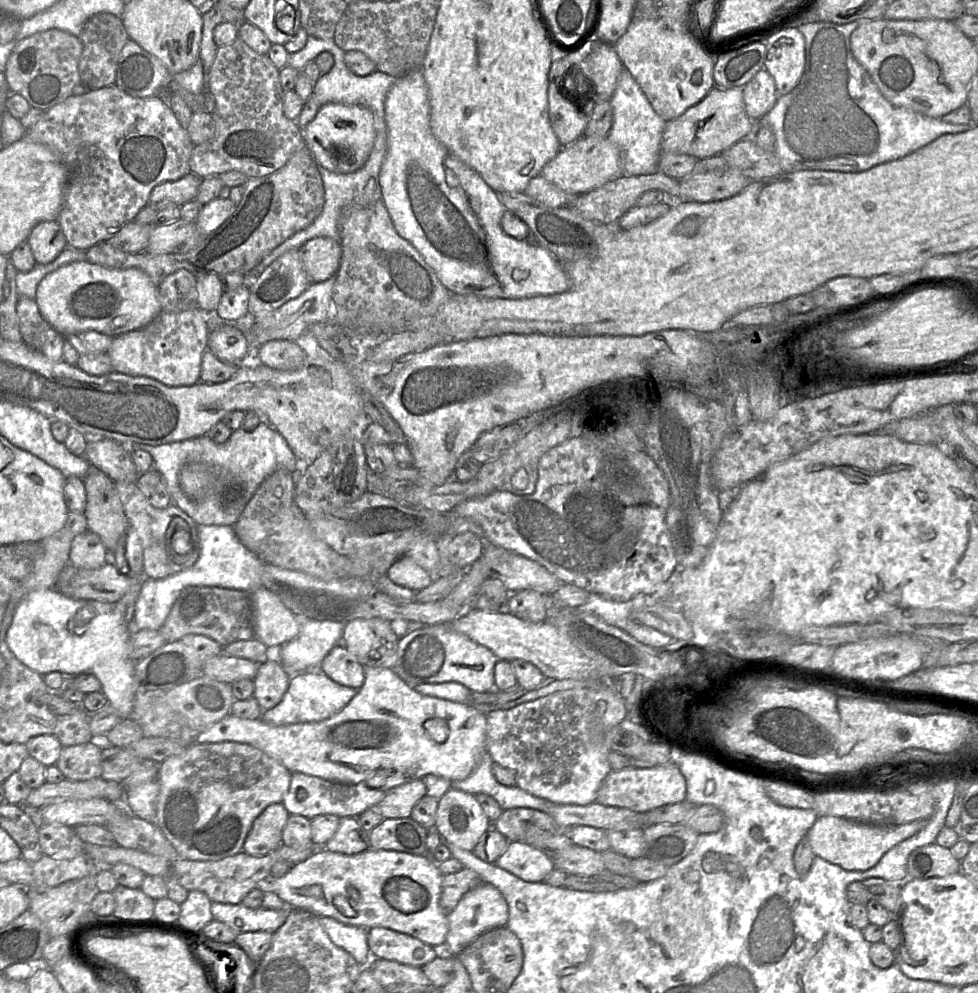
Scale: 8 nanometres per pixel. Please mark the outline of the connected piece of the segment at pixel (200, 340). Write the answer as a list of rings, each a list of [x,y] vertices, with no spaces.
[[[200,308],[162,311],[147,326],[112,337],[106,352],[114,372],[145,376],[168,386],[192,386],[200,381],[202,357],[208,344],[208,314]]]

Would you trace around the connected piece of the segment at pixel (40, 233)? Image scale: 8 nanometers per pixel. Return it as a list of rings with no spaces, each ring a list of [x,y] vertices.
[[[57,221],[37,223],[31,230],[27,241],[35,261],[39,264],[52,262],[68,245]]]

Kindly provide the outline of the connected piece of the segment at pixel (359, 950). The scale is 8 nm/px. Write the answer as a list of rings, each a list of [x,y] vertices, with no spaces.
[[[320,916],[319,919],[329,939],[336,946],[348,952],[361,966],[368,965],[372,956],[367,942],[367,929],[343,924],[327,916]]]

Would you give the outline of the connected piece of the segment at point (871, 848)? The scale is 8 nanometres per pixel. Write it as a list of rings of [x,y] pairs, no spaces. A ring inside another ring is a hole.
[[[822,816],[807,832],[815,856],[849,871],[867,870],[875,866],[883,855],[900,842],[921,831],[929,819],[918,819],[898,826],[873,826],[836,816]]]

